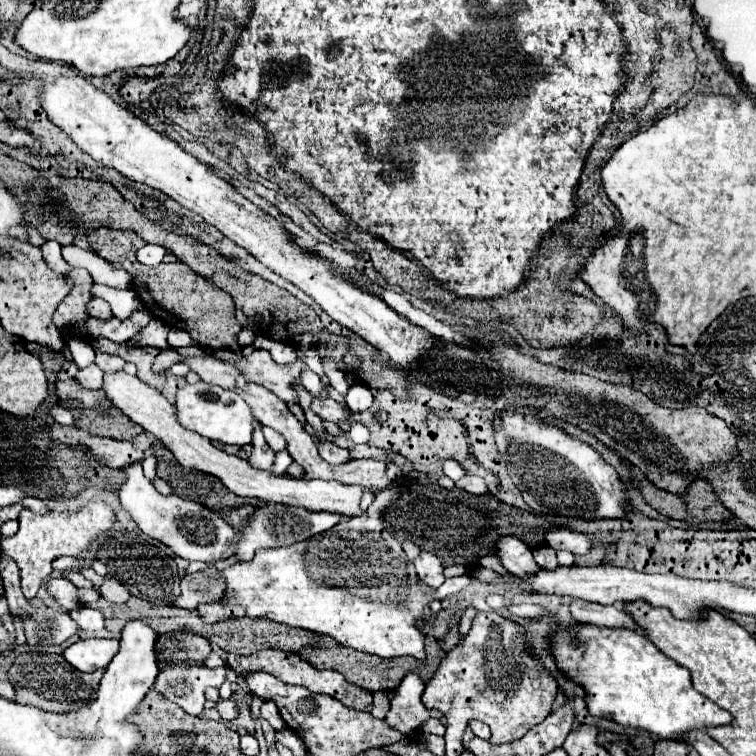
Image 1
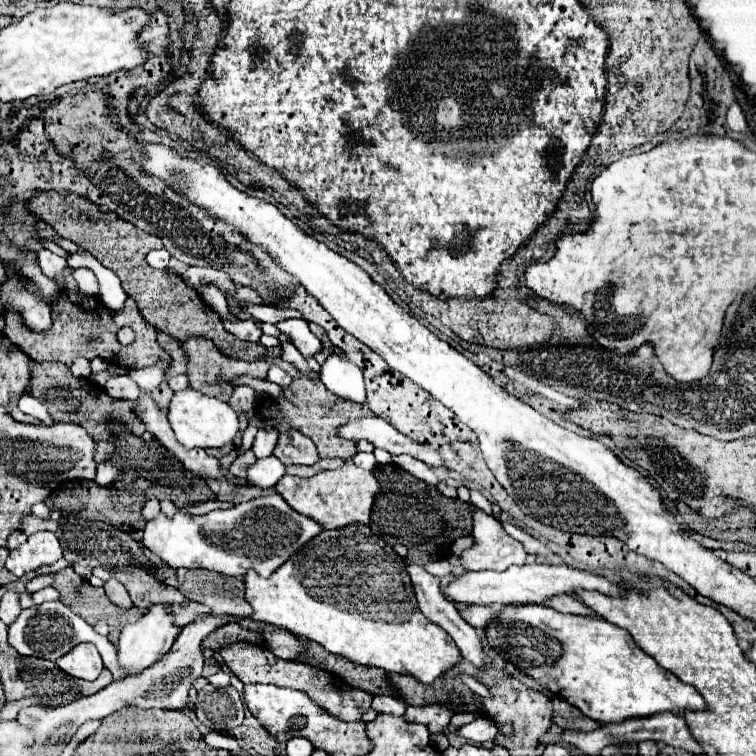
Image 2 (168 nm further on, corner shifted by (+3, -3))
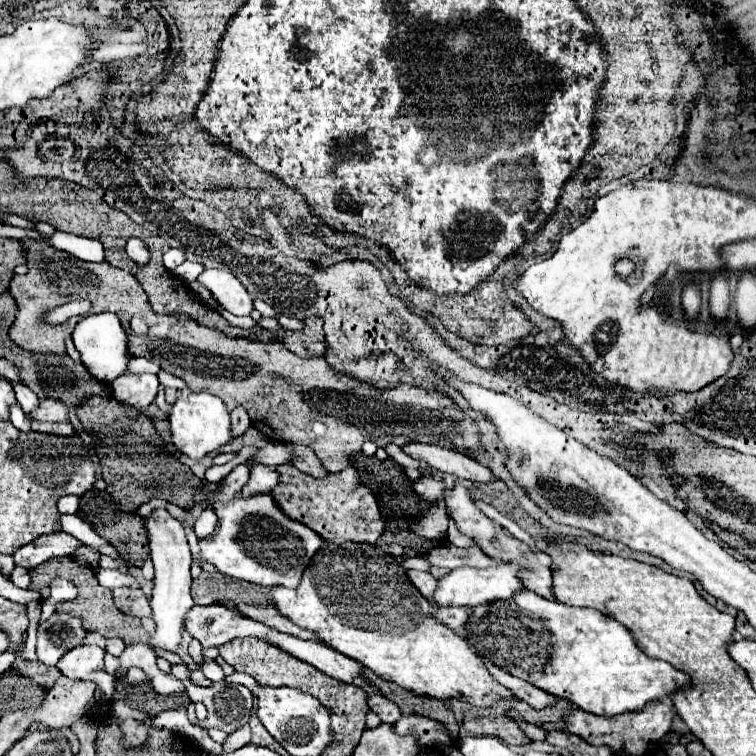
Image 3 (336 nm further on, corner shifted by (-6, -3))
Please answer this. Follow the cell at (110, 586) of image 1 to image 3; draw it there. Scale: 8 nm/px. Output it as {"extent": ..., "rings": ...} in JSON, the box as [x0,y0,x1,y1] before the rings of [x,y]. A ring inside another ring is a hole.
{"extent":[113,587,151,617],"rings":[[[129,587],[114,589],[113,598],[117,609],[123,611],[125,615],[133,615],[133,617],[151,617],[149,599],[143,595],[141,589],[129,589]]]}

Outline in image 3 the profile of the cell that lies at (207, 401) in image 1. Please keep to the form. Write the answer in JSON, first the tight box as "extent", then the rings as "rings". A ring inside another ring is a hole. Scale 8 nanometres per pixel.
{"extent":[169,393,231,459],"rings":[[[185,393],[181,395],[169,413],[169,431],[171,431],[171,443],[185,453],[189,459],[201,459],[211,451],[217,451],[221,445],[231,441],[231,417],[225,409],[225,403],[209,393]]]}

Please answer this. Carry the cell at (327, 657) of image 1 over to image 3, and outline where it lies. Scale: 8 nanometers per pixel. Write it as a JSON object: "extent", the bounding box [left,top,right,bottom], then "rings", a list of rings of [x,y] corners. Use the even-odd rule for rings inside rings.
{"extent":[463,715,531,745],"rings":[[[501,715],[501,717],[495,717],[495,719],[489,719],[489,717],[483,717],[483,719],[465,719],[465,725],[463,725],[469,733],[473,735],[491,735],[491,737],[497,737],[501,741],[505,741],[507,745],[525,745],[525,743],[531,743],[529,737],[521,731],[521,727]]]}

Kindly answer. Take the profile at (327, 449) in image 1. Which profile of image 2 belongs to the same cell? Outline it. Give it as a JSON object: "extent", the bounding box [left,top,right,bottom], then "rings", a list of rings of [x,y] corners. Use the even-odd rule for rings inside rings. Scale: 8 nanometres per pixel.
{"extent":[274,431,320,465],"rings":[[[294,431],[294,433],[282,433],[274,453],[276,457],[280,457],[280,461],[284,465],[314,465],[316,461],[320,461],[320,455],[316,451],[316,445],[302,433]]]}

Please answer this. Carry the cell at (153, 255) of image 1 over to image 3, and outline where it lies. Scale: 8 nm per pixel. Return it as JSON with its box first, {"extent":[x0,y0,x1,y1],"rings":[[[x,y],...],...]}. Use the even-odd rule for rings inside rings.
{"extent":[163,249,185,271],"rings":[[[169,249],[169,251],[163,255],[163,263],[165,263],[165,267],[167,267],[169,271],[175,271],[175,267],[181,265],[183,261],[185,261],[185,255],[183,255],[183,251],[179,251],[179,249]]]}

